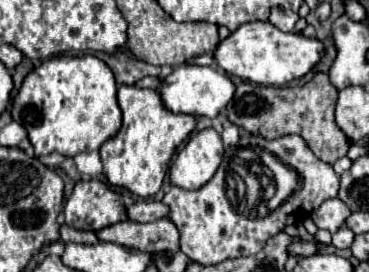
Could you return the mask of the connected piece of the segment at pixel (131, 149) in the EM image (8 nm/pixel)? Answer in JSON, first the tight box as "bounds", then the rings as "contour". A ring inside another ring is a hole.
{"bounds":[100,86,196,198],"contour":[[[120,86],[118,104],[122,108],[124,122],[118,134],[106,140],[100,148],[104,174],[112,186],[122,186],[136,196],[150,198],[160,190],[176,148],[196,128],[196,118],[190,114],[170,112],[162,102],[160,92],[150,88]]]}

